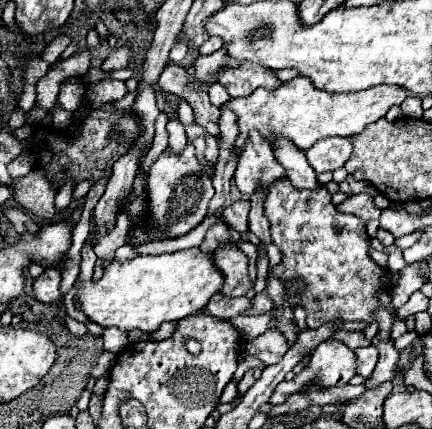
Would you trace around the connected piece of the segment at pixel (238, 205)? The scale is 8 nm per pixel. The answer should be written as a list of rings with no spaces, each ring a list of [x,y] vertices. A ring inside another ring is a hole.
[[[238,200],[224,208],[222,218],[238,232],[246,232],[248,230],[248,212],[250,212],[250,200]]]

